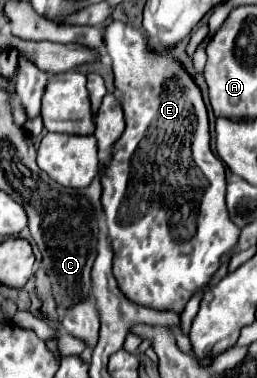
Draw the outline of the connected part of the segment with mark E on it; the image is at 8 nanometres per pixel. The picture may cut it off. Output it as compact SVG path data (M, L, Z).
M113 21L109 27L105 27L103 35L105 35L105 49L107 49L109 57L113 59L115 87L123 93L121 107L125 111L125 131L115 141L115 147L111 147L111 161L99 171L99 179L101 179L101 187L103 187L101 203L103 203L103 213L105 213L107 231L109 231L111 249L113 249L113 277L115 277L119 289L123 291L123 295L129 301L133 301L135 305L145 305L145 307L151 307L151 309L157 309L157 311L183 313L187 301L197 291L203 291L211 283L211 277L219 269L221 255L231 251L237 245L237 239L239 239L239 227L235 227L235 223L231 223L227 207L225 207L225 187L227 187L227 183L225 183L225 165L221 163L221 159L217 159L213 155L211 145L209 145L209 139L211 139L209 137L209 119L207 119L207 107L205 107L201 89L197 87L195 79L185 71L181 61L173 59L171 53L151 55L151 51L147 51L145 35L139 29L135 29L127 23Z

